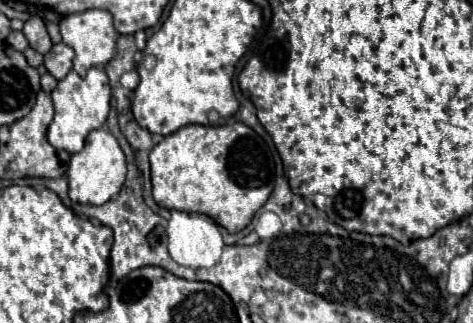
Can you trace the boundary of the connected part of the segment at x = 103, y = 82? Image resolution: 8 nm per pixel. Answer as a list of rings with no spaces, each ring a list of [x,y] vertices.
[[[91,67],[87,77],[79,77],[75,71],[69,71],[65,79],[59,81],[55,91],[51,93],[55,105],[55,117],[47,129],[47,139],[55,149],[63,149],[67,153],[77,153],[85,145],[85,137],[93,129],[101,129],[111,101],[111,87],[105,71],[101,67]]]

